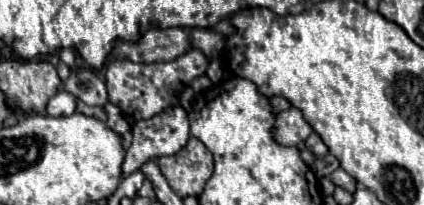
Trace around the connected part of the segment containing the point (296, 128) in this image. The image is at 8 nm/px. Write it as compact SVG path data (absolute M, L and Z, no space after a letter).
M297 107L281 111L275 121L275 139L281 145L299 145L313 133L313 127L305 121L303 113Z

